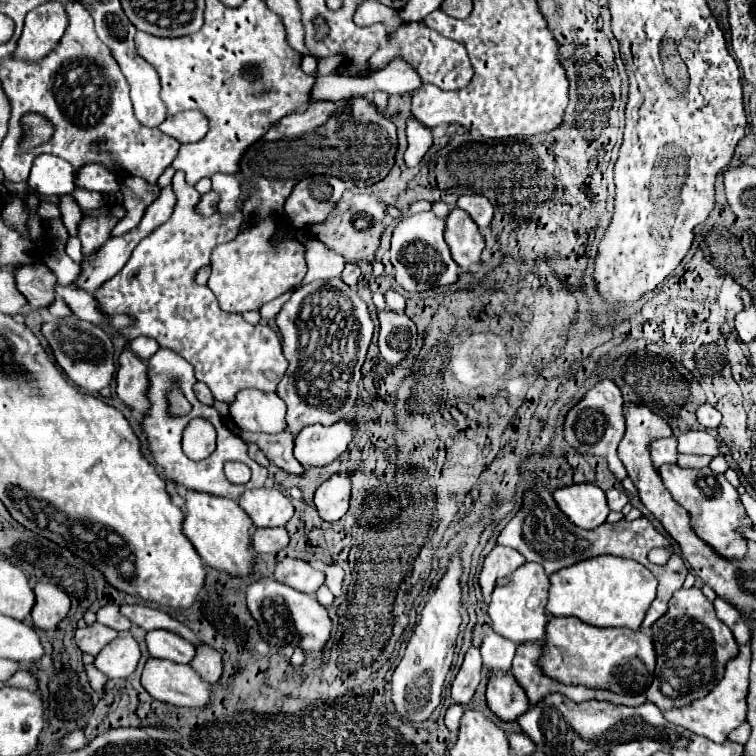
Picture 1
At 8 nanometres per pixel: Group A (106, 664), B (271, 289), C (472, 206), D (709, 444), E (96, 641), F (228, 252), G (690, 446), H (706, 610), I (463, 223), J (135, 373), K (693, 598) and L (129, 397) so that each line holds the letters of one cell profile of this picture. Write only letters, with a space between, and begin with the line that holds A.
A
B F
C
D G
E
H K
I
J L

